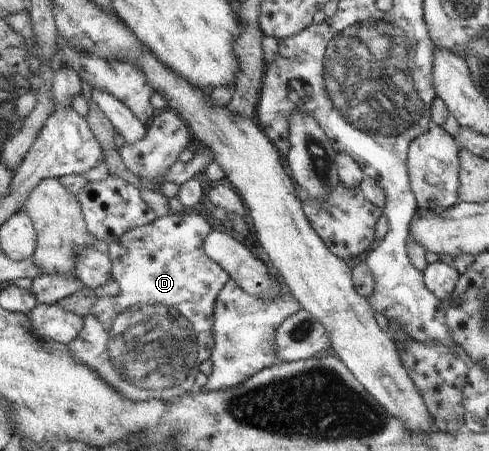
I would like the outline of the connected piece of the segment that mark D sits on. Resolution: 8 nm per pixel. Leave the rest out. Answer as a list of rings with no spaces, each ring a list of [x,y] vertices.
[[[176,213],[166,215],[154,220],[151,224],[139,227],[125,233],[120,239],[108,245],[107,255],[112,260],[112,277],[118,285],[122,286],[120,295],[99,297],[94,304],[93,312],[84,318],[84,329],[81,334],[68,346],[73,356],[88,364],[97,371],[116,391],[124,394],[135,402],[143,402],[156,398],[157,400],[172,401],[188,392],[197,391],[196,375],[200,375],[200,367],[211,359],[216,347],[214,322],[215,303],[218,301],[219,293],[224,289],[231,275],[215,260],[210,259],[204,249],[205,238],[212,233],[212,225],[207,221],[207,216],[200,213],[185,214]]]

